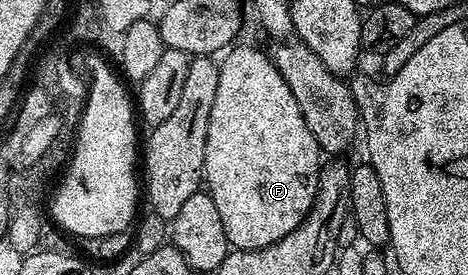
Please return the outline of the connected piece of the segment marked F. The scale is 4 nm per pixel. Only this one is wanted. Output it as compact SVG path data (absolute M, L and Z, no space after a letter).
M232 47L219 64L203 179L221 214L228 245L248 252L273 246L301 226L317 194L321 153L274 59L259 48L239 47Z

